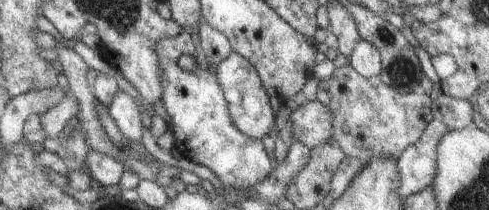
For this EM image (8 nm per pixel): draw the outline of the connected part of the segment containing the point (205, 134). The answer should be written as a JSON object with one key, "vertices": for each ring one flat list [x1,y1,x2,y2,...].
{"vertices":[[183,30,172,39,158,41,156,55,160,65,159,101,168,114,166,126,174,134,173,145,179,157,208,167,225,187,242,190,268,179,270,158,264,152,261,139,250,139,233,126,214,71,196,66,194,71,187,72,176,65,180,57,196,55,191,35]]}

